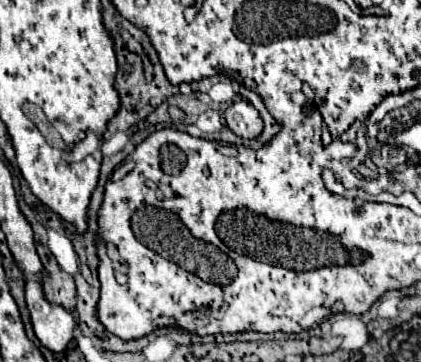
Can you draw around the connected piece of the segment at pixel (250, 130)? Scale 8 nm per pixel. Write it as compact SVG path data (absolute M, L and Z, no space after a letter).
M244 98L228 106L224 118L228 128L242 138L256 138L262 132L262 120L258 118L258 112Z

